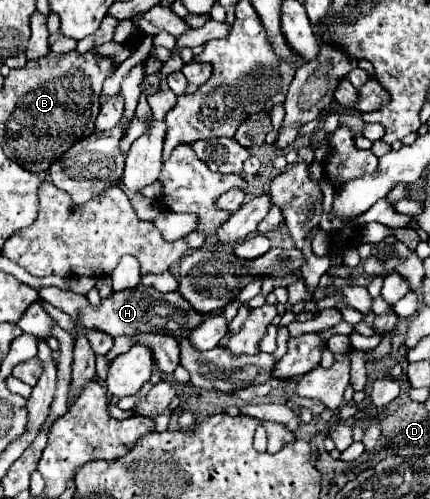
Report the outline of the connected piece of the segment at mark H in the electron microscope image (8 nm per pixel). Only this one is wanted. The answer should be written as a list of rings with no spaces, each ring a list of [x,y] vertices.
[[[136,286],[134,290],[122,290],[114,292],[112,296],[104,298],[98,306],[92,306],[86,296],[64,292],[58,288],[44,288],[40,292],[42,300],[50,302],[52,306],[60,308],[62,312],[70,314],[74,320],[78,320],[88,330],[98,330],[110,336],[122,336],[122,334],[142,334],[142,332],[154,332],[154,334],[166,334],[174,338],[188,336],[206,316],[198,314],[178,292],[156,292],[154,288]]]

